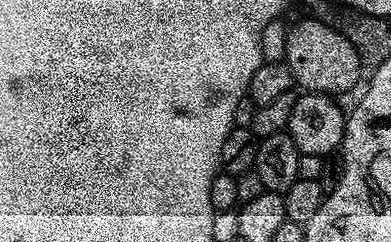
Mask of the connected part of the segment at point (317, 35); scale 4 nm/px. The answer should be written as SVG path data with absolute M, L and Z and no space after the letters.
M317 19L302 21L299 25L296 23L290 25L290 34L288 35L288 47L286 48L285 64L292 71L295 82L303 90L311 93L324 93L327 95L337 95L353 89L359 84L358 76L364 73L362 61L358 57L356 47L340 31L336 31L332 26L325 25Z

